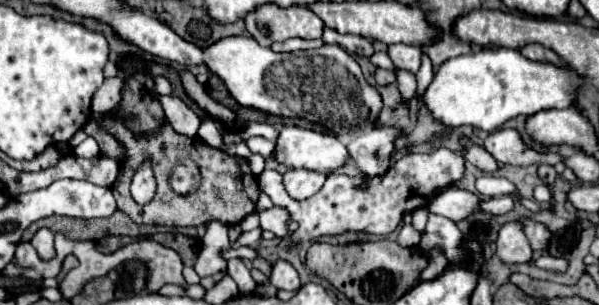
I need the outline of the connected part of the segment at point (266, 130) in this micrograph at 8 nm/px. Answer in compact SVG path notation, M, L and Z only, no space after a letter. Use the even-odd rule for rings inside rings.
M249 123L241 131L241 139L243 141L247 141L249 137L255 137L255 135L261 135L261 137L265 137L269 141L277 139L277 131L271 125L267 125L267 123Z

